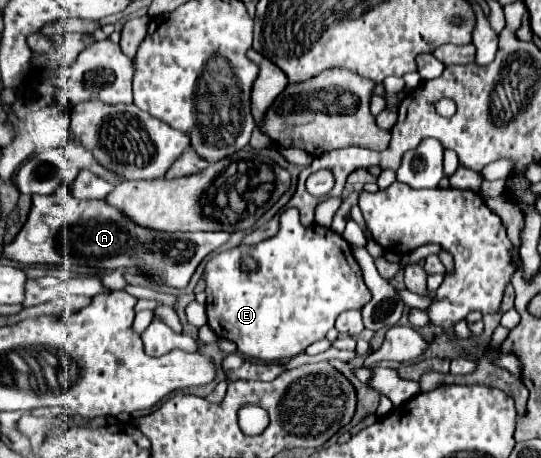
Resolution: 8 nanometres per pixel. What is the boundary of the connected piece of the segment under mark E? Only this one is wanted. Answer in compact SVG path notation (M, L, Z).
M296 208L285 209L280 216L280 232L276 234L276 238L272 240L264 240L260 244L254 244L254 246L246 246L246 244L240 244L236 248L230 248L230 250L224 250L220 254L216 254L214 258L210 258L206 262L206 268L204 268L204 278L206 278L206 316L208 316L208 326L218 334L218 338L226 338L230 342L234 342L238 346L238 352L242 356L248 356L248 358L256 358L256 360L262 360L262 362L274 362L274 360L284 360L284 358L292 358L300 352L306 350L308 344L316 342L316 340L322 340L326 338L326 332L330 328L334 328L334 322L338 318L340 312L344 310L360 310L362 306L366 306L370 302L370 290L368 286L364 284L362 280L362 270L358 268L358 262L354 260L352 256L352 246L340 236L336 234L334 230L330 228L324 228L320 224L312 224L312 226L302 226L300 224L299 211Z

